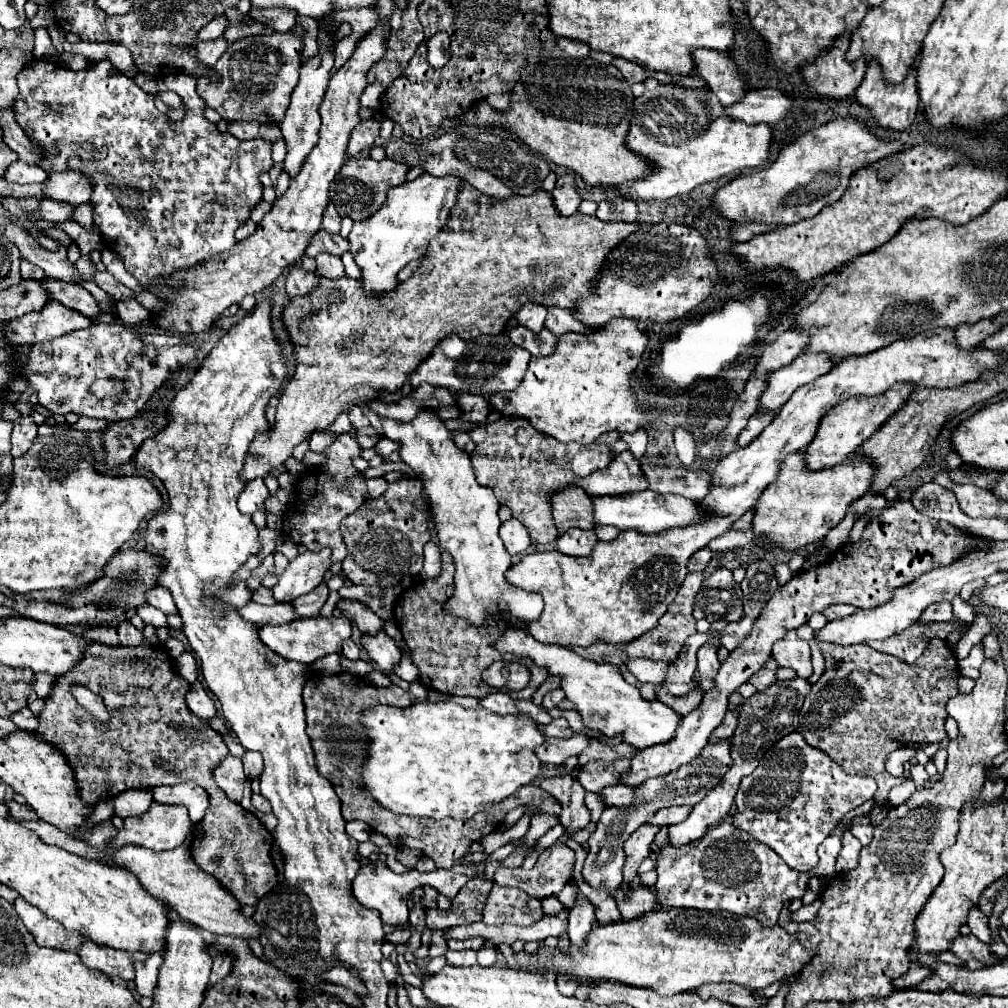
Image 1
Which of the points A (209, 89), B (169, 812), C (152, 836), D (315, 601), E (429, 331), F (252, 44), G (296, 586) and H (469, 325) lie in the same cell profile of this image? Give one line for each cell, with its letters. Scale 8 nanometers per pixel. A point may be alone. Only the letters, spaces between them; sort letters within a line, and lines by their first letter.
A F
B C
D
E H
G

